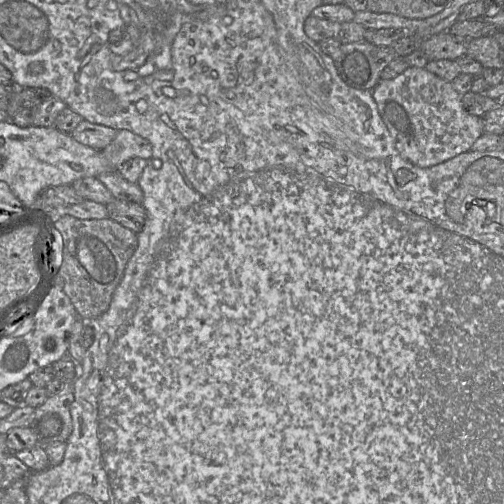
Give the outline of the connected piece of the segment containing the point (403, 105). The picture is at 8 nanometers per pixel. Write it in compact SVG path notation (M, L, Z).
M408 67L392 79L380 79L372 90L372 96L395 148L404 159L419 167L432 167L471 150L474 142L484 133L482 117L471 115L464 110L462 95L455 91L452 83L429 72L425 67Z

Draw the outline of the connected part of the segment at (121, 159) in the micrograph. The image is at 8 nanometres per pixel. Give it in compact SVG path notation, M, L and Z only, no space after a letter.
M117 130L112 142L102 150L113 167L119 167L131 158L148 160L152 156L150 142L129 130Z

